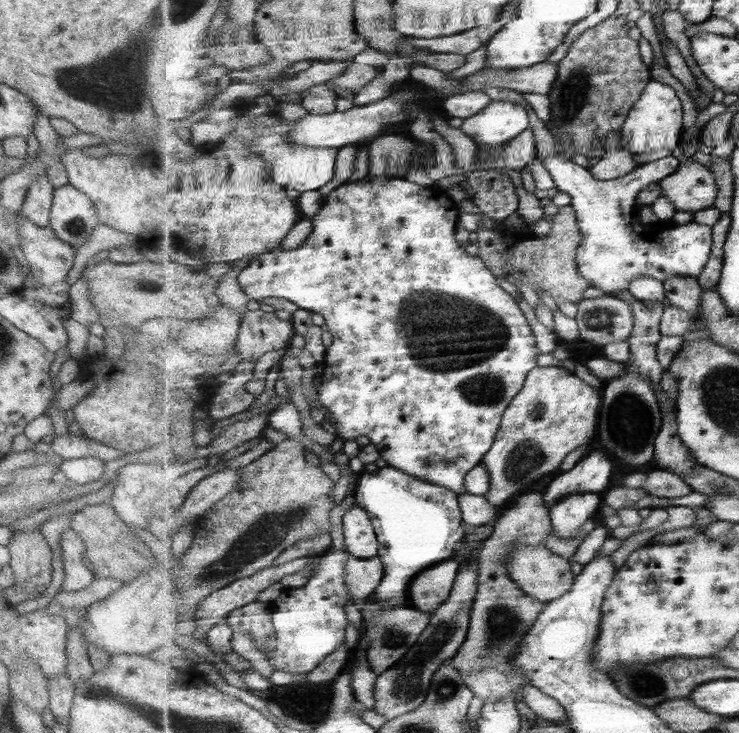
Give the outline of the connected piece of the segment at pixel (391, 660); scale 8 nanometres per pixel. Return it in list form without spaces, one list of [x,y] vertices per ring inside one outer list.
[[[373,594],[367,598],[367,603],[362,609],[363,620],[366,623],[366,635],[371,639],[371,648],[368,651],[368,660],[371,668],[378,674],[387,672],[391,666],[408,654],[415,647],[425,628],[431,624],[435,611],[425,612],[413,606],[379,606],[377,596]]]

